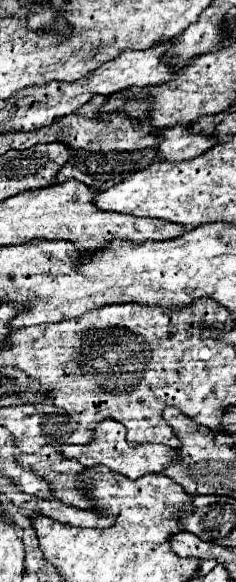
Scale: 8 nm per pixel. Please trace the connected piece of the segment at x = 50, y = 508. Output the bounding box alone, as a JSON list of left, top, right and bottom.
[28,496,110,528]

